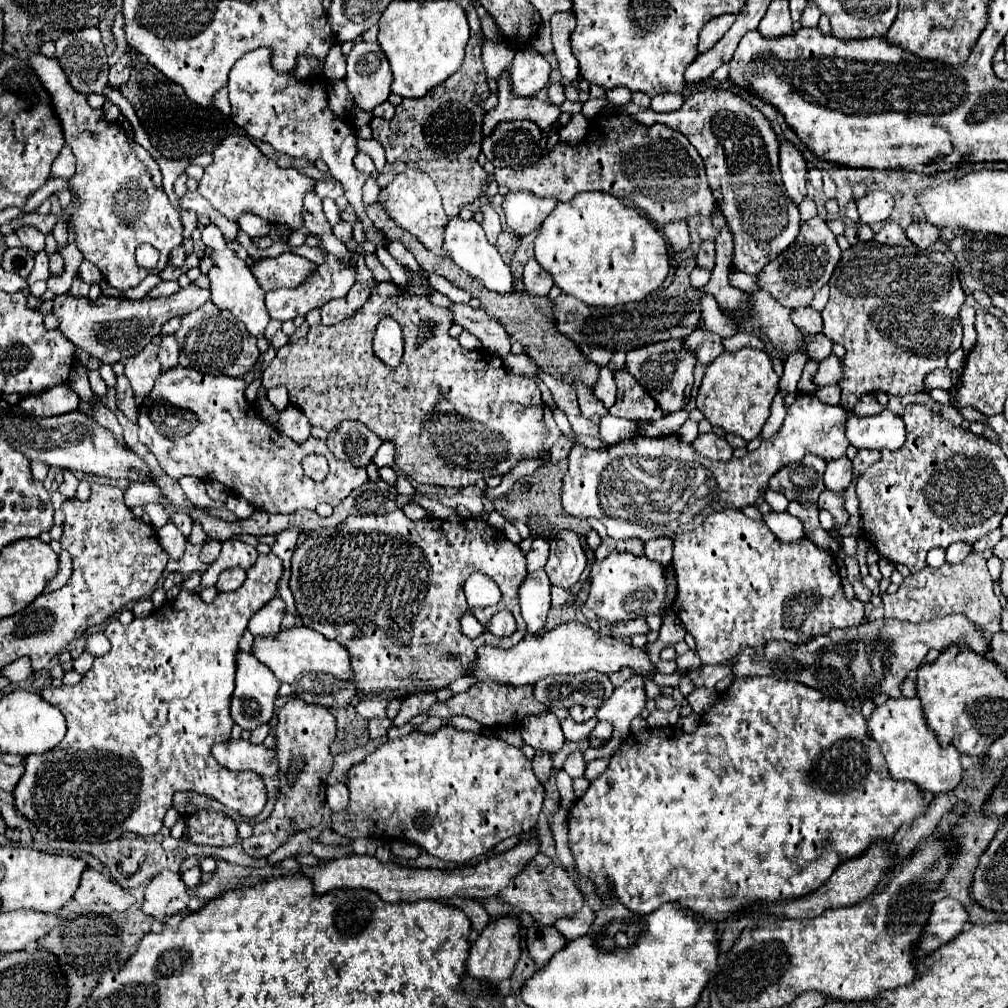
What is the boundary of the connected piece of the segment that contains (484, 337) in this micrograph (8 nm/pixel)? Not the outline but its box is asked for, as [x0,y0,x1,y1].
[451,304,511,358]

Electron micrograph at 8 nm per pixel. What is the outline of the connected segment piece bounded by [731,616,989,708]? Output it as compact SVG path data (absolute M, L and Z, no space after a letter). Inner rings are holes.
M933 618L919 624L877 620L863 622L853 630L831 630L801 646L791 646L791 642L769 642L761 656L757 656L753 648L745 648L731 660L731 670L737 678L773 676L779 680L793 680L811 686L833 700L841 700L847 706L859 708L877 694L899 698L901 682L909 672L923 664L927 652L945 652L951 644L965 646L975 654L985 654L989 650L989 642L983 638L981 630L973 626L973 622L965 622L965 618Z

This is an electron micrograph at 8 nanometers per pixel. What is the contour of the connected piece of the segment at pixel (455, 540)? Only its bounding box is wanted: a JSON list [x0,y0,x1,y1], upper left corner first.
[289,510,525,696]

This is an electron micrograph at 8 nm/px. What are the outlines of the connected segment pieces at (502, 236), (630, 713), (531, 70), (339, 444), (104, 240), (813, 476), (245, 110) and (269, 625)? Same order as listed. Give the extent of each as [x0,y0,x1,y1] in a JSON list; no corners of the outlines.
[[497,230,519,252],[595,674,647,742],[511,46,549,96],[327,422,381,468],[27,54,183,288],[769,454,825,504],[229,48,409,286],[247,596,285,636]]

